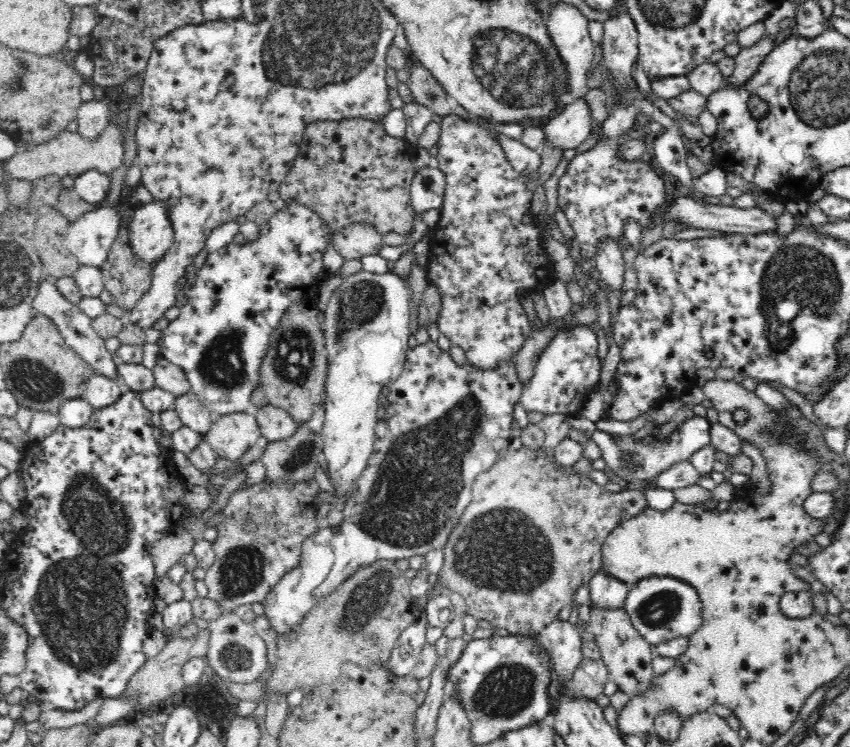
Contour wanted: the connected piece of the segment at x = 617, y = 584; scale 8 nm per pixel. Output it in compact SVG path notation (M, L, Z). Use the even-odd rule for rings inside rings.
M604 568L597 570L589 580L592 604L599 608L620 608L625 606L630 585L614 575L608 575Z

